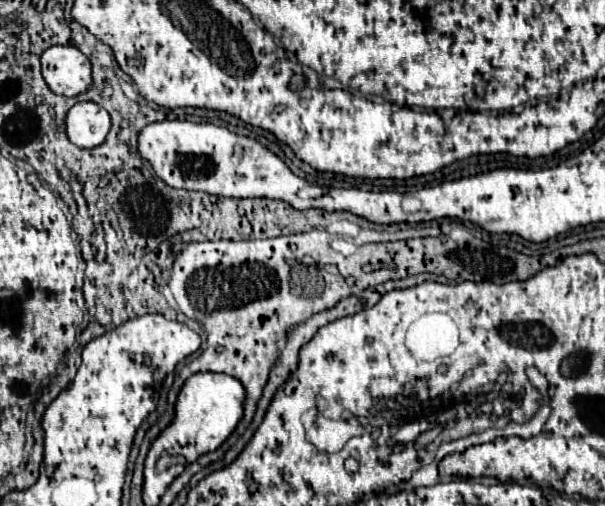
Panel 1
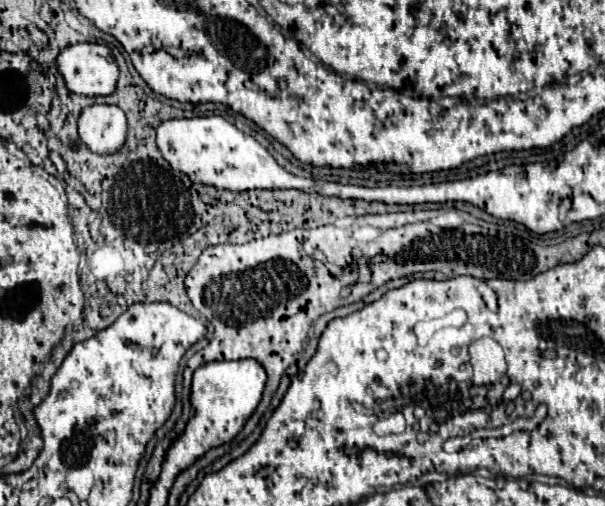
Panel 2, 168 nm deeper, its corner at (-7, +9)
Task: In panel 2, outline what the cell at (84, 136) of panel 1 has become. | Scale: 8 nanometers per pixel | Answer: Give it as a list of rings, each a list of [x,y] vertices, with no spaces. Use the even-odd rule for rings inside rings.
[[[88,106],[80,114],[78,134],[92,152],[114,154],[124,146],[128,136],[126,116],[118,106]]]

